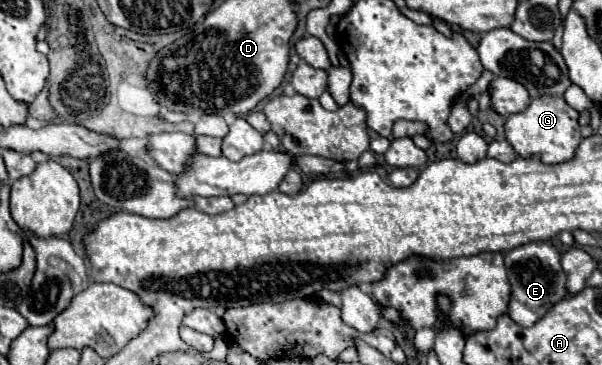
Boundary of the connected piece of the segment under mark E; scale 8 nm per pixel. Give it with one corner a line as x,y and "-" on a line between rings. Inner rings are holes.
534,241
508,251
504,255
504,267
508,271
508,281
512,289
508,315
522,327
534,325
550,307
554,307
568,295
566,275
560,267
560,253
550,241

